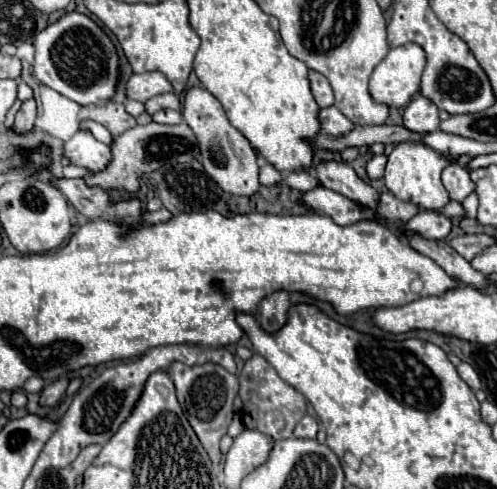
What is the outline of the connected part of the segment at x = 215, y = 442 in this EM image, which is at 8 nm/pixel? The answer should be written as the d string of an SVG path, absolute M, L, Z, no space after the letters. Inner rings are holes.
M174 361L170 365L170 375L176 385L178 401L182 409L186 411L186 417L196 431L200 443L204 445L206 453L210 455L212 463L220 463L220 439L226 435L226 429L234 417L234 399L238 395L238 377L228 373L222 365L216 363L204 363L204 365L194 365L188 367L180 361Z

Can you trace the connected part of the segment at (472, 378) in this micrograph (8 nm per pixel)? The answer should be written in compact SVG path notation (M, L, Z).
M460 363L458 365L458 375L470 385L470 389L474 389L474 391L480 389L480 377L478 377L478 373L468 363Z

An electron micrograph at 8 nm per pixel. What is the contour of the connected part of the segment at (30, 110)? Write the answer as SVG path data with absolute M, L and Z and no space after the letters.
M28 99L28 101L22 103L20 111L16 113L14 129L16 131L28 131L28 129L32 129L34 119L36 119L36 101L34 99Z

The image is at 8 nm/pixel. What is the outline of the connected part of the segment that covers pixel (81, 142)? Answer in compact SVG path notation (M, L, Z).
M78 131L70 141L64 145L64 155L80 167L86 167L94 173L104 171L110 163L110 147L96 141L90 131Z

